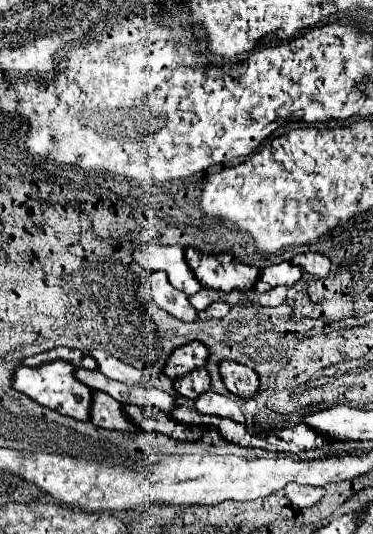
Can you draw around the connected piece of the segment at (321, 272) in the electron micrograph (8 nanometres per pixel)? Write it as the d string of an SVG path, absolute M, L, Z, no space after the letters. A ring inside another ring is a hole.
M308 252L308 254L298 254L292 258L292 264L300 266L304 272L310 272L316 278L326 278L330 274L330 260L324 254L318 252Z

